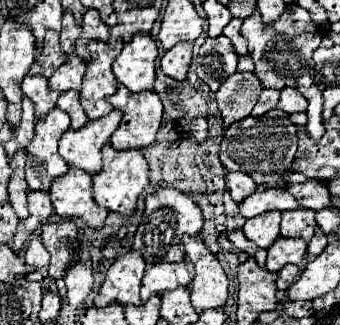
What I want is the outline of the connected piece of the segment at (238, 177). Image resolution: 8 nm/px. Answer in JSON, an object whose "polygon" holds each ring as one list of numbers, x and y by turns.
{"polygon":[[228,173,226,175,226,185,230,189,230,195,236,203,242,203,248,195,252,195,256,191,256,183,252,181,250,175,244,173]]}

